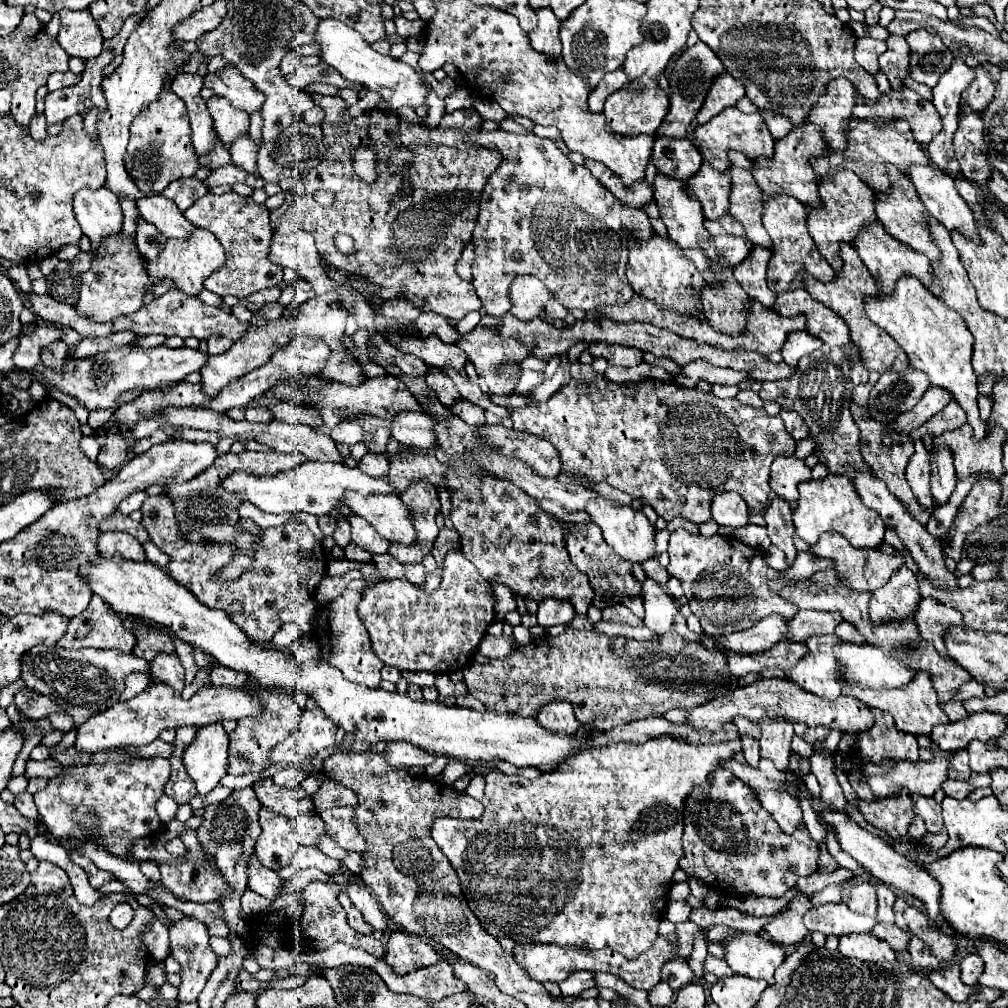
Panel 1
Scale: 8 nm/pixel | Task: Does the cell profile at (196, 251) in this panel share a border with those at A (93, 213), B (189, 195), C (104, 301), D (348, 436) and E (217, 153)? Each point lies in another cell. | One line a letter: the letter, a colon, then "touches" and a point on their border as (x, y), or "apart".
A: apart
B: apart
C: touches (152, 277)
D: apart
E: apart

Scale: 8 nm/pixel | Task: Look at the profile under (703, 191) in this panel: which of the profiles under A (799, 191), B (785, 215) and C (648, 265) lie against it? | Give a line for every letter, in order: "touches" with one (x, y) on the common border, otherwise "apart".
A: apart
B: apart
C: apart

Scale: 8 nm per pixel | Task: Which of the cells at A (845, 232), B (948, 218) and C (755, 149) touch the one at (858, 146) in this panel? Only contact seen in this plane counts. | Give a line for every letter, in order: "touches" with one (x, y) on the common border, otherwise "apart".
A: touches (853, 173)
B: touches (917, 164)
C: apart

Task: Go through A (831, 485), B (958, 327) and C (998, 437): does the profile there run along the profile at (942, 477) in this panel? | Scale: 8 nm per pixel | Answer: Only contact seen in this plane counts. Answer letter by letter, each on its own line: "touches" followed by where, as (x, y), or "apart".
A: apart
B: apart
C: touches (952, 458)

